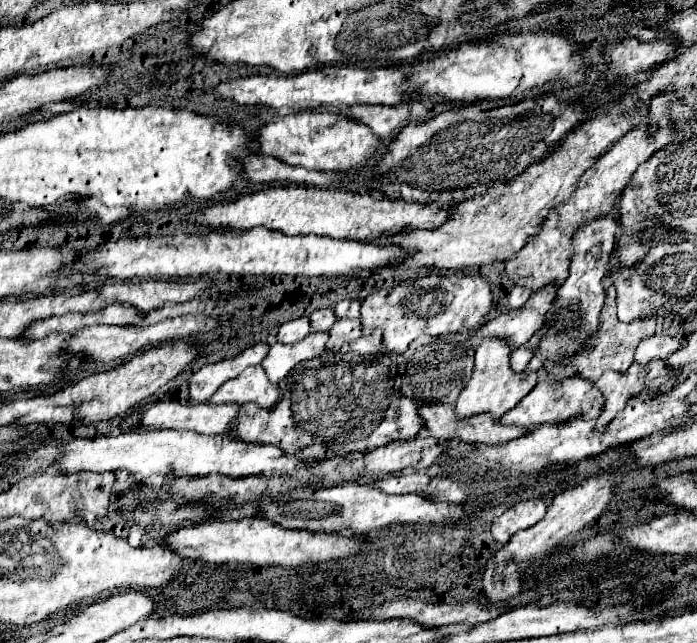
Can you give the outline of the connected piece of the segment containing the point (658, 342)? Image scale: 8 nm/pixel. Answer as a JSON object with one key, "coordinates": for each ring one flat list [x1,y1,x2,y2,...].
{"coordinates":[[665,335,645,337,635,349,635,363,639,363,641,367,647,367,655,359,667,359,679,347,681,347,681,341,675,337,665,337]]}

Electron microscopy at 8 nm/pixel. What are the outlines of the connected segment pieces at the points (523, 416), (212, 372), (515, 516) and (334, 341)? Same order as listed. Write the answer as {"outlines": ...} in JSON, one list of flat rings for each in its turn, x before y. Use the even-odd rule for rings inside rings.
{"outlines":[[[571,377,565,381,539,381,535,389,519,401,515,409,509,409,499,423,501,425,535,425,535,423,567,423,573,417,581,417,585,421,591,421,599,415,603,405,603,395,593,385,593,381,585,381,579,377]],[[253,345,239,353,233,359,225,359,219,363,209,363,201,367,197,373,193,373,189,381,189,399,193,403,205,403,211,399,211,395,227,381,237,377,241,371,245,371,251,365,259,365,267,353,267,345]],[[543,499,519,501,493,519,493,527,491,527,493,539,505,545,513,533,539,523,545,517,545,513,547,513,547,505]],[[337,319,335,321,335,325,331,327,331,331,329,331,329,341,327,341,327,351,339,351,339,347,343,345,343,343,349,343,349,341,353,341,353,339,359,339,363,333,361,333,361,321,359,319,355,319,355,321,351,321,351,319]]]}

